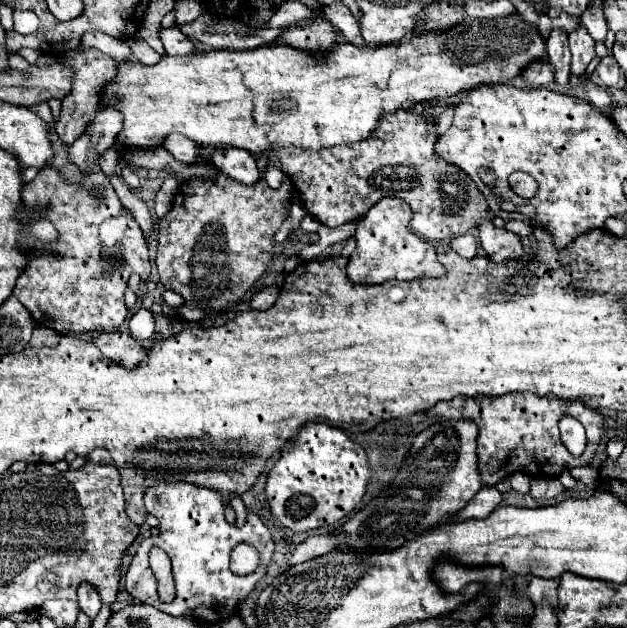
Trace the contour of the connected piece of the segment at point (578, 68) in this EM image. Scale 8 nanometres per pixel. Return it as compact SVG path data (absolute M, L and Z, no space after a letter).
M578 26L576 30L572 30L568 40L570 40L570 52L572 52L572 74L582 76L586 72L586 66L596 56L594 52L596 40L590 36L590 32L584 26Z

